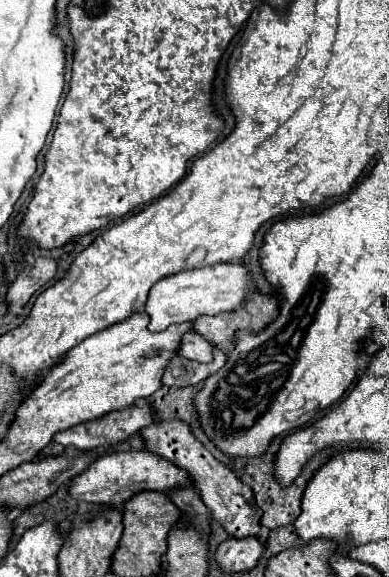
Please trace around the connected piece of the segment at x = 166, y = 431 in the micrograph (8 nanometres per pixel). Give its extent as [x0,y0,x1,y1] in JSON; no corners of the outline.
[142,421,262,539]

